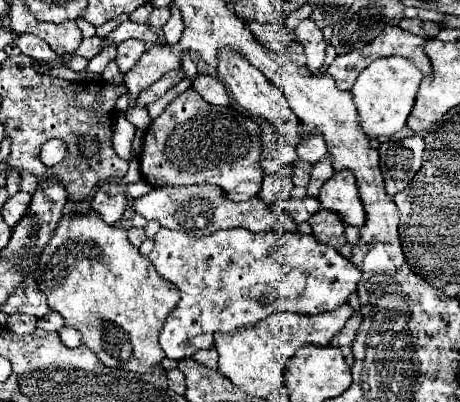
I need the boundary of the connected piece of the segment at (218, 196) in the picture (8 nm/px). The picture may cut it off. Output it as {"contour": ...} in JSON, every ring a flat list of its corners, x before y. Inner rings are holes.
{"contour":[[207,184,153,188,149,194,133,200,131,208,147,220,157,220,163,228,181,230,197,238,209,236,217,230,229,230,229,228,245,228,251,232,267,232,267,230,295,232,297,230,297,224,293,224,287,214,269,212,267,204,259,202,257,198,251,198,247,202,231,202,223,194,223,190,219,190,217,186,207,186]]}

